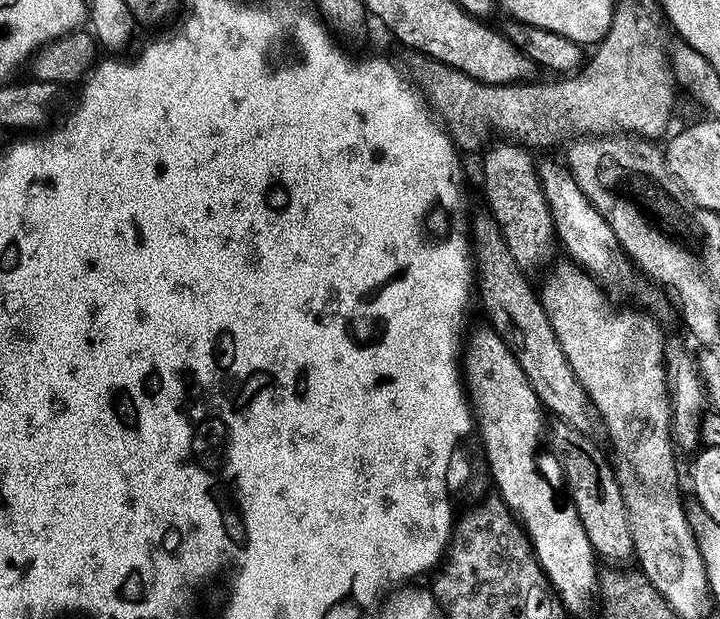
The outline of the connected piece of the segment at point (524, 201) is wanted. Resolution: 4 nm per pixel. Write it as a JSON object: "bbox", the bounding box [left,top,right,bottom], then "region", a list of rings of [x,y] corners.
{"bbox":[484,142,554,268],"region":[[[513,142],[503,143],[490,149],[484,156],[484,196],[488,199],[487,211],[500,225],[502,238],[519,268],[540,268],[553,259],[554,231],[551,210],[548,208],[549,197],[540,189],[536,168],[528,157],[531,156],[529,149]]]}

